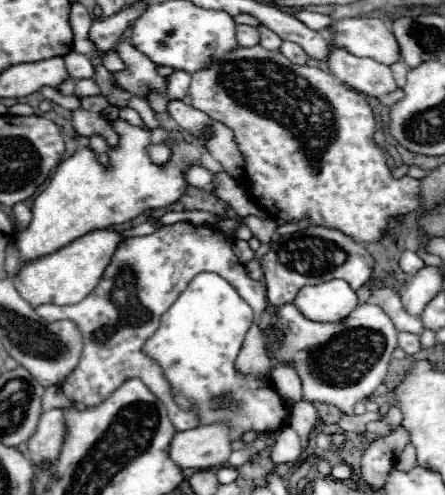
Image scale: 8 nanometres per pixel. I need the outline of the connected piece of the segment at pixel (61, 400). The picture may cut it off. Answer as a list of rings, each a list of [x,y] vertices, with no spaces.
[[[51,385],[47,391],[45,391],[45,395],[43,395],[43,409],[47,411],[47,409],[53,409],[53,407],[73,407],[75,403],[67,397],[67,395],[63,395],[63,391],[59,389],[59,385]]]

